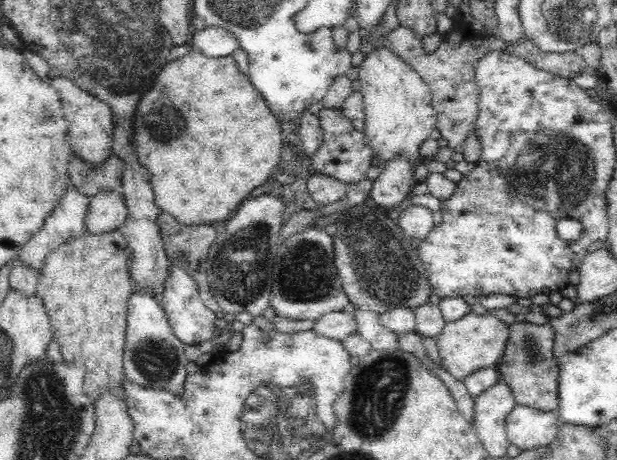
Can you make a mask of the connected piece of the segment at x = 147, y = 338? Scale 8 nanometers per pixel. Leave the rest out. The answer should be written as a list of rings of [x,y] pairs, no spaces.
[[[137,285],[134,286],[134,292],[128,298],[128,317],[127,317],[126,345],[124,346],[124,373],[127,381],[135,385],[147,387],[147,389],[170,391],[175,395],[183,395],[184,383],[187,374],[187,360],[184,353],[185,347],[179,339],[175,338],[166,314],[159,305],[157,298],[147,290],[139,290]]]

